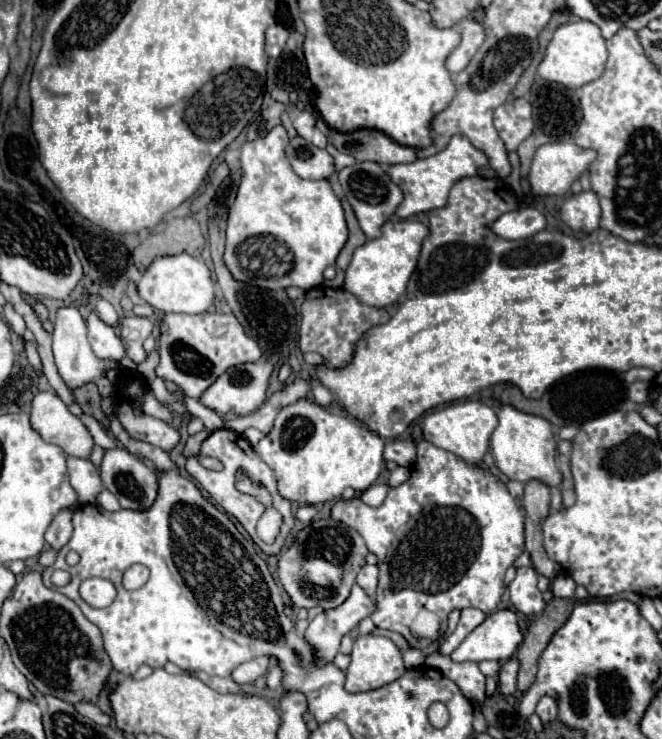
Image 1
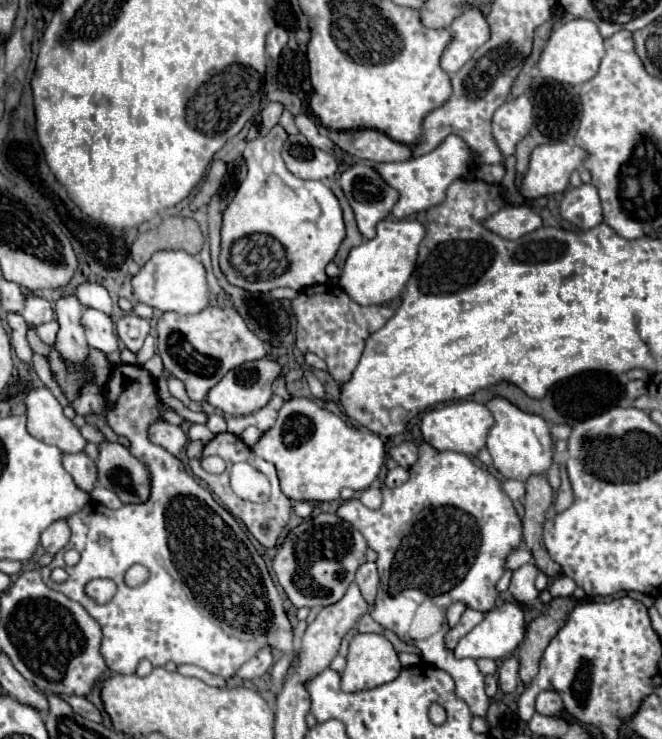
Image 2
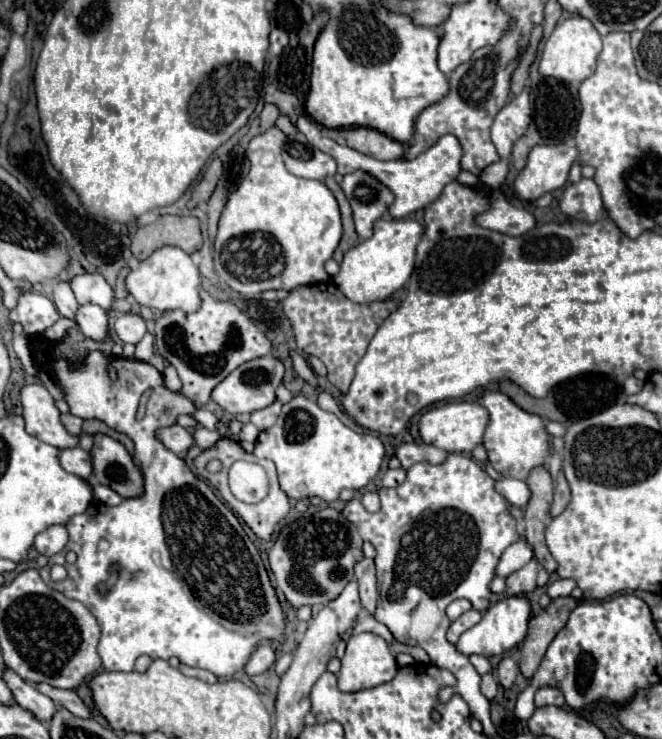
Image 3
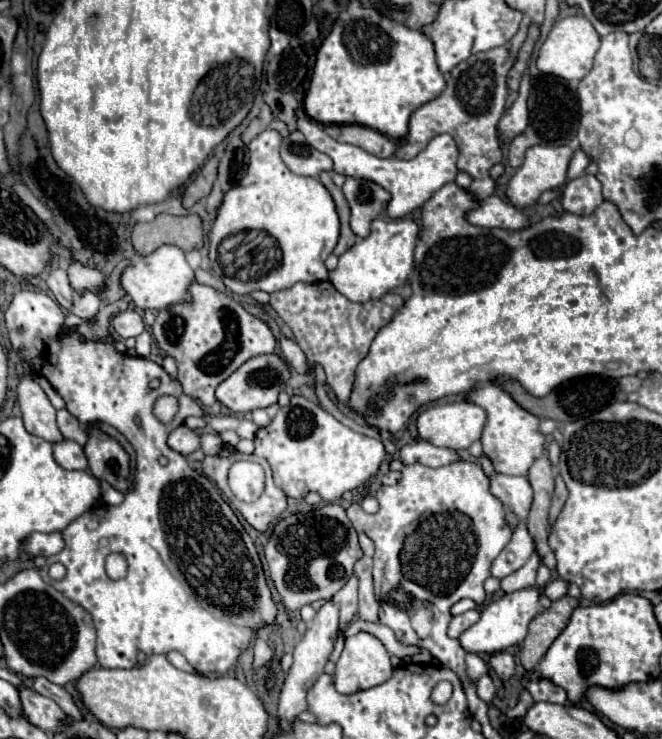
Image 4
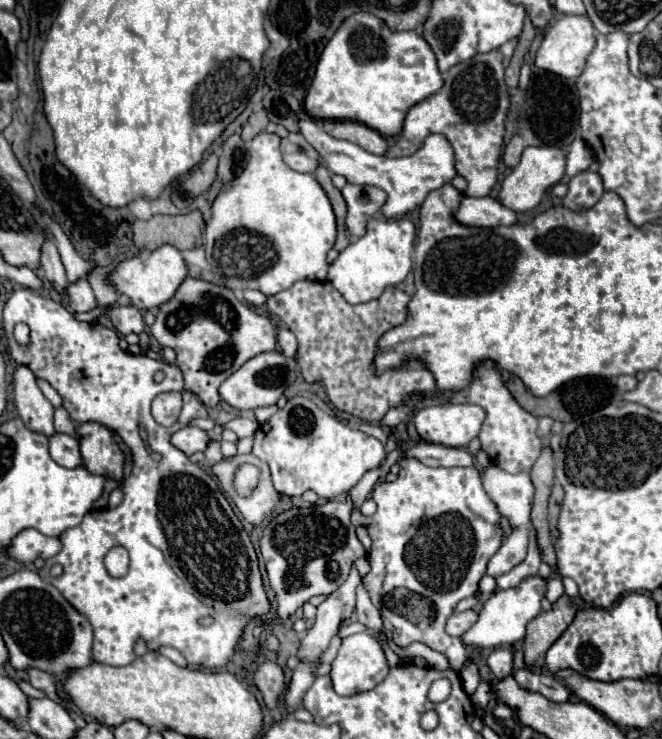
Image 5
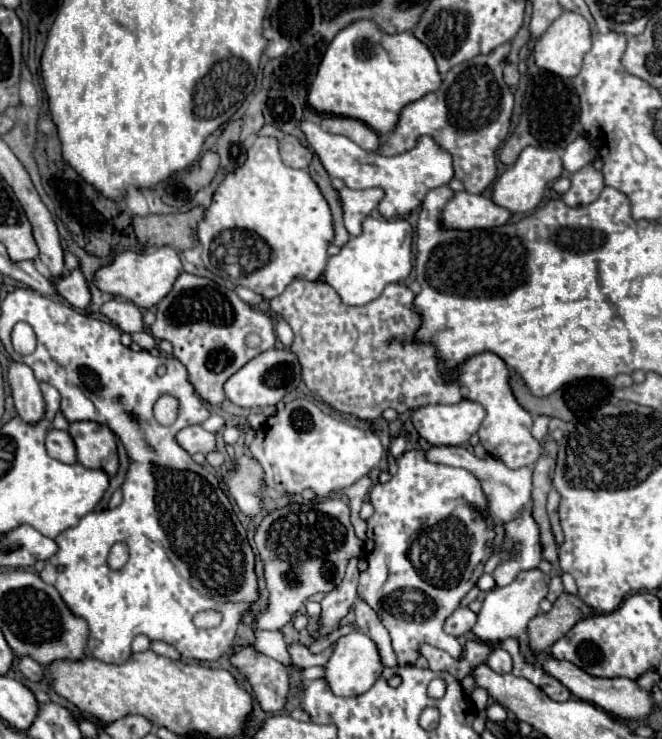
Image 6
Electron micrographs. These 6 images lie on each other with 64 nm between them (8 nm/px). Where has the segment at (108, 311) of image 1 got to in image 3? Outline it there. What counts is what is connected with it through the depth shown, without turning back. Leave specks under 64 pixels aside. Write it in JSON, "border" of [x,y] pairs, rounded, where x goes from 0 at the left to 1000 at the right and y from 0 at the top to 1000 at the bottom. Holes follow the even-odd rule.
{"border":[[[136,368],[118,371],[118,373],[112,373],[106,379],[106,387],[109,387],[109,392],[115,398],[115,406],[121,411],[142,409],[142,411],[154,414],[157,419],[163,419],[166,411],[169,411],[169,406],[172,406],[169,387],[148,368],[142,368],[142,371],[136,371]]]}

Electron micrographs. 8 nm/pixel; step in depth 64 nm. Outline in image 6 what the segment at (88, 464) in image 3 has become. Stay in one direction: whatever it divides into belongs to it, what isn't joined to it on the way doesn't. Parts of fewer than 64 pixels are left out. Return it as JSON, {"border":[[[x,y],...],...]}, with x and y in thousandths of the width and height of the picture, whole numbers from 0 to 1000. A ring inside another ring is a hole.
{"border":[[[76,579],[69,587],[69,609],[79,620],[100,625],[100,628],[112,628],[115,625],[115,609],[112,609],[112,598],[106,593],[103,585],[97,582],[82,582]]]}

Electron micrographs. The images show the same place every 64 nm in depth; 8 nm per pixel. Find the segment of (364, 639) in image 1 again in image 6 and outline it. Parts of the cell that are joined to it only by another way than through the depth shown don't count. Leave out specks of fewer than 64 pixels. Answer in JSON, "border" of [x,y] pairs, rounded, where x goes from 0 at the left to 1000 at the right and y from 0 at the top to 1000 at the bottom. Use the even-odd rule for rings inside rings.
{"border":[[[529,855],[523,861],[514,861],[502,888],[489,901],[489,920],[495,923],[498,934],[508,942],[541,942],[553,936],[571,920],[574,912],[577,912],[577,899],[568,871],[547,855]]]}

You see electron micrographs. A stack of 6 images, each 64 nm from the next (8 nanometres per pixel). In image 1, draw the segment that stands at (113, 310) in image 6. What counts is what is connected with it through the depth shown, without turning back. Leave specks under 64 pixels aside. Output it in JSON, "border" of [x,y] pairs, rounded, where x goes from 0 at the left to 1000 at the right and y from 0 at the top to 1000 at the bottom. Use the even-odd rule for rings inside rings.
{"border":[[[190,428],[178,436],[178,452],[190,468],[190,479],[202,490],[221,487],[221,476],[215,471],[218,460],[230,452],[230,436],[211,428]]]}

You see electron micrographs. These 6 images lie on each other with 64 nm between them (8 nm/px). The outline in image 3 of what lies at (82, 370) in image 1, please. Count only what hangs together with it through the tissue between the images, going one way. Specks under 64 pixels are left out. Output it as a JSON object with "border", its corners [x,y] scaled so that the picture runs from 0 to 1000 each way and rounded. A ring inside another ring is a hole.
{"border":[[[91,376],[91,379],[79,382],[79,401],[82,401],[82,411],[85,411],[88,422],[100,430],[112,430],[112,425],[118,419],[118,409],[100,379]]]}

